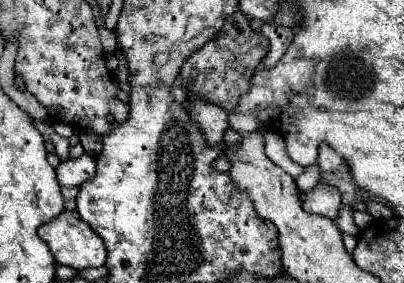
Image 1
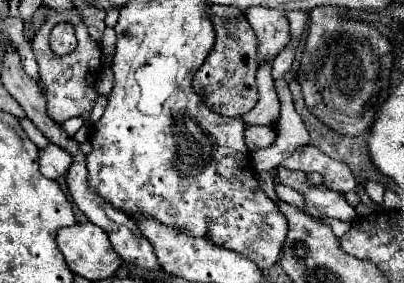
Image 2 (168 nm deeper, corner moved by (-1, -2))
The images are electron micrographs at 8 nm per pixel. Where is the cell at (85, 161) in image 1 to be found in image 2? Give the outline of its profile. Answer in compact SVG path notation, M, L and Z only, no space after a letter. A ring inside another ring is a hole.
M49 144L45 150L39 152L39 170L47 178L57 180L57 178L65 176L69 172L71 164L73 164L73 158L55 144Z

